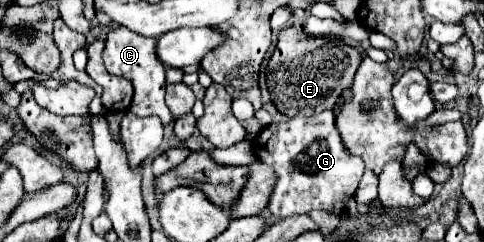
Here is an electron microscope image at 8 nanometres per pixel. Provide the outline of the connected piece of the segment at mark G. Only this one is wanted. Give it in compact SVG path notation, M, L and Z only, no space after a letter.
M330 110L312 118L296 116L284 124L270 124L262 130L262 136L266 138L268 152L256 152L256 156L272 166L278 176L268 204L270 216L298 216L316 208L344 214L344 198L354 196L364 174L364 162L342 148L334 114Z

